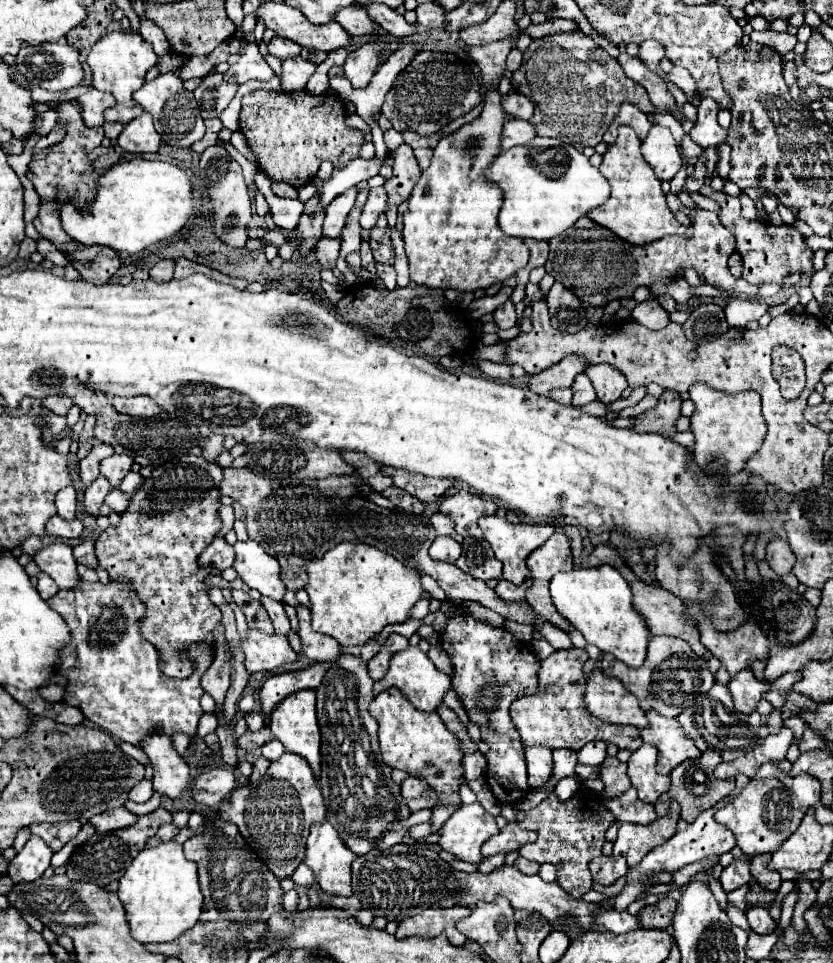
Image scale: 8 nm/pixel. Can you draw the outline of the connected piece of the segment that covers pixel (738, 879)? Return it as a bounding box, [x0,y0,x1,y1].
[720,856,750,892]

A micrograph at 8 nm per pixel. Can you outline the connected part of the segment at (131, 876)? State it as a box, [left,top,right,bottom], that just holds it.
[118,842,202,944]

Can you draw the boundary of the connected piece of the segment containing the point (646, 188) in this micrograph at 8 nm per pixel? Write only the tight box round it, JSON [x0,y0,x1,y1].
[588,126,686,246]

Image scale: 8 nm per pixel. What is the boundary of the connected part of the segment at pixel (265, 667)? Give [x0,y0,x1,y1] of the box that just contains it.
[242,630,296,672]

